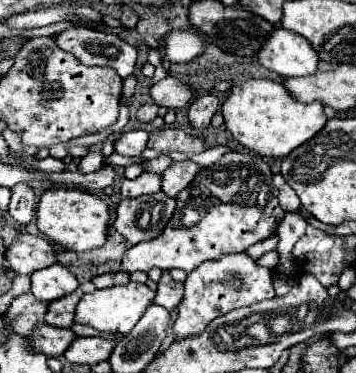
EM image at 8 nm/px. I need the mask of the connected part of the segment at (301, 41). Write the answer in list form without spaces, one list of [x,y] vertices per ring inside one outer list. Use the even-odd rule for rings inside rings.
[[[278,27],[260,49],[258,61],[280,77],[308,77],[316,73],[320,57],[304,37]]]

